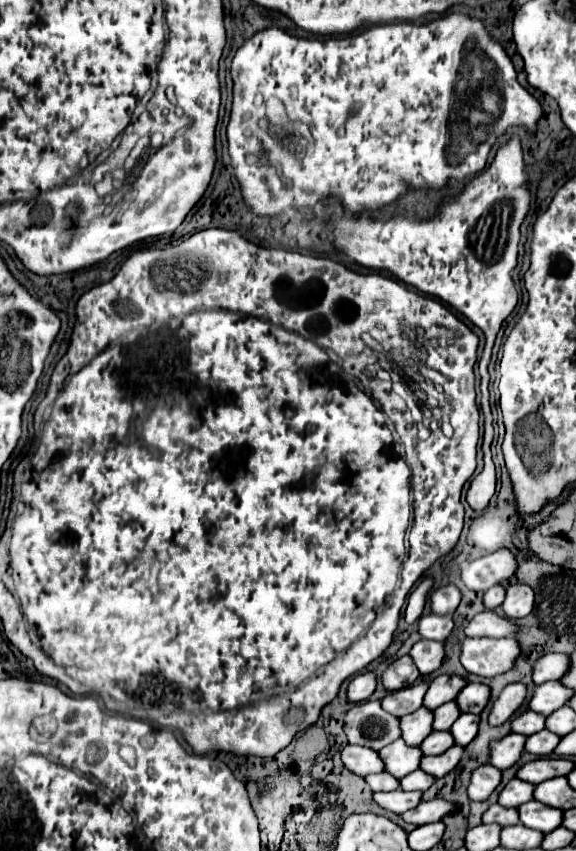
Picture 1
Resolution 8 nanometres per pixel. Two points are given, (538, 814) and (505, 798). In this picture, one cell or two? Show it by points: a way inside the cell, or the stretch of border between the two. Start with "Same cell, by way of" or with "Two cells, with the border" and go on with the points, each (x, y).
Two cells, with the border (517, 808), (520, 805), (523, 805), (524, 803), (527, 803), (528, 801), (534, 799)

